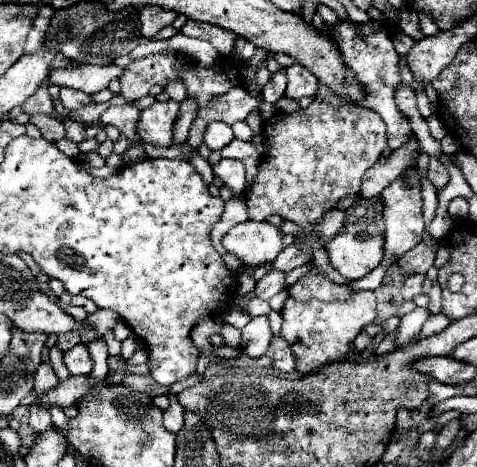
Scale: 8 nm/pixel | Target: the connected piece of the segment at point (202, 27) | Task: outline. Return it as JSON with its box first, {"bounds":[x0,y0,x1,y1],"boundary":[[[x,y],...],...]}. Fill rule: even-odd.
{"bounds":[181,19,239,55],"boundary":[[[191,19],[181,27],[181,33],[189,35],[189,37],[203,39],[203,41],[209,41],[221,55],[231,53],[235,49],[237,39],[239,39],[231,31],[223,31],[221,27],[215,27],[215,25],[209,25],[209,23],[195,23]]]}

